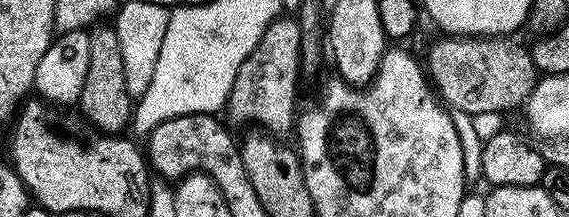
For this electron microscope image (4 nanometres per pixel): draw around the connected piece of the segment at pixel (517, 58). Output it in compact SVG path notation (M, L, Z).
M503 35L441 38L445 39L437 39L429 47L427 79L446 108L462 110L472 117L481 113L507 113L509 109L520 108L535 89L539 72L526 44Z

